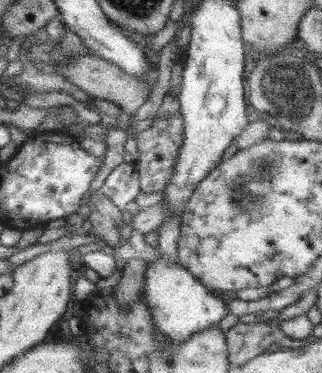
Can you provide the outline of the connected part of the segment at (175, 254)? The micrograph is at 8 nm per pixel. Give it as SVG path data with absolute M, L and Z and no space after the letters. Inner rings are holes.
M178 216L168 219L159 229L161 237L157 249L163 257L149 264L144 285L144 300L152 311L156 327L174 343L190 341L194 334L218 325L230 312L227 304L214 296L200 279L180 262L182 227L183 217Z

